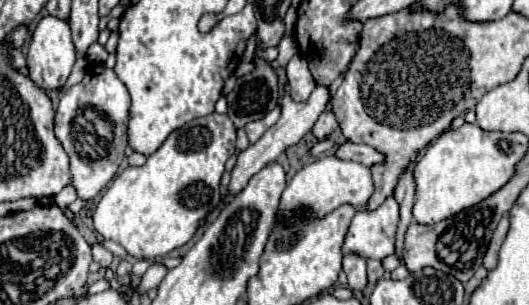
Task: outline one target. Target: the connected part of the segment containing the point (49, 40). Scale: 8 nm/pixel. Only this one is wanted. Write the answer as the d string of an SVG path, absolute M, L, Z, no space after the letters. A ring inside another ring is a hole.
M44 17L38 27L34 29L32 33L32 39L30 39L30 47L28 47L28 57L26 57L26 63L28 63L28 77L34 81L36 87L40 87L42 91L56 91L56 89L62 89L70 71L72 71L72 65L76 61L76 49L74 49L74 43L70 39L70 25L68 21L62 21L58 17Z

